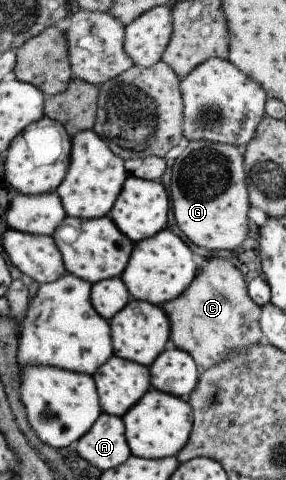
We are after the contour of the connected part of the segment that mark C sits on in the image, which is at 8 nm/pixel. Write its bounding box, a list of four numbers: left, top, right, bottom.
[161,258,265,370]

